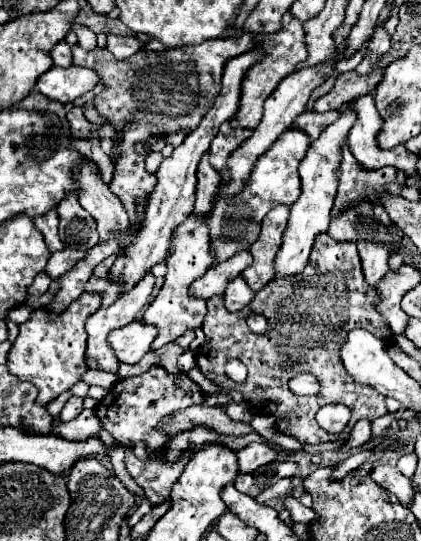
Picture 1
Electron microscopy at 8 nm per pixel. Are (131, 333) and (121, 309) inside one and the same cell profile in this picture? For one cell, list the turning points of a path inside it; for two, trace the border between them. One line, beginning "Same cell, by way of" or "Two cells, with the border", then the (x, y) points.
Two cells, with the border (120, 363), (116, 358), (115, 352), (111, 349), (108, 336), (112, 330), (121, 328), (136, 320)

